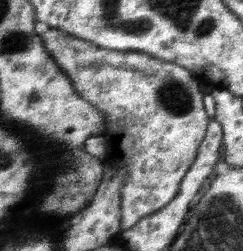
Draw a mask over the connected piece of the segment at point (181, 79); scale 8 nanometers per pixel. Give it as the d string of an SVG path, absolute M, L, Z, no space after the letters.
M49 28L48 31L41 33L40 37L48 47L48 51L52 53L53 59L57 61L57 64L60 65L61 69L68 75L69 79L76 87L75 91L77 91L81 97L87 99L93 107L97 107L97 111L101 111L101 113L105 115L105 119L107 119L108 129L105 130L104 137L107 140L108 152L103 163L111 163L111 165L115 165L117 169L125 169L127 173L125 174L125 184L123 184L123 188L121 188L120 227L122 230L129 229L129 227L133 227L133 225L140 219L143 219L143 217L147 217L147 215L159 211L159 209L165 207L169 201L175 199L175 195L179 193L183 176L195 161L195 155L197 155L199 145L201 145L201 141L203 141L205 137L207 123L209 123L209 115L207 115L205 109L203 109L203 93L199 90L198 78L196 78L188 68L181 67L181 64L157 59L155 56L145 53L115 51L107 47L99 47L99 45L91 43L91 41L79 39L57 28Z

